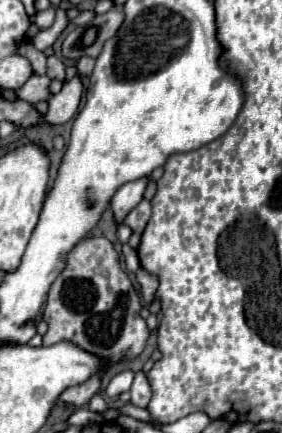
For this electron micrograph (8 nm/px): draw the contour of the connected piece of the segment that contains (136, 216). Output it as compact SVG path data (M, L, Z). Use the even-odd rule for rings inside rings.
M141 200L141 202L139 202L139 206L137 206L137 208L133 208L133 210L125 216L123 224L125 224L125 226L129 226L133 232L141 234L149 218L151 218L151 204L149 204L147 200Z

